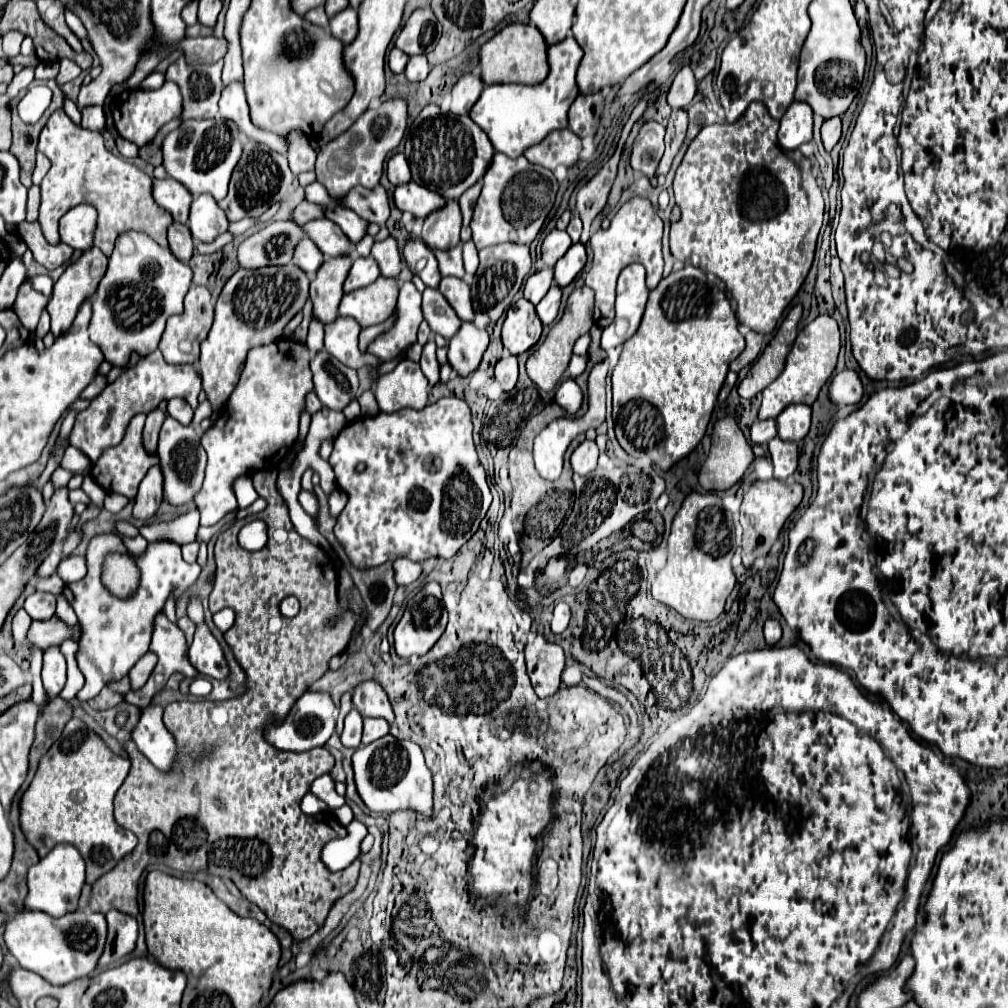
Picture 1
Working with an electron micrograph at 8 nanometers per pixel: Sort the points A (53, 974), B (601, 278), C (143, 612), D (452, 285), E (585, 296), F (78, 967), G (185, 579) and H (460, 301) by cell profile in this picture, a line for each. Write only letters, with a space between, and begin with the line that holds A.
A F
B
C G
D H
E

